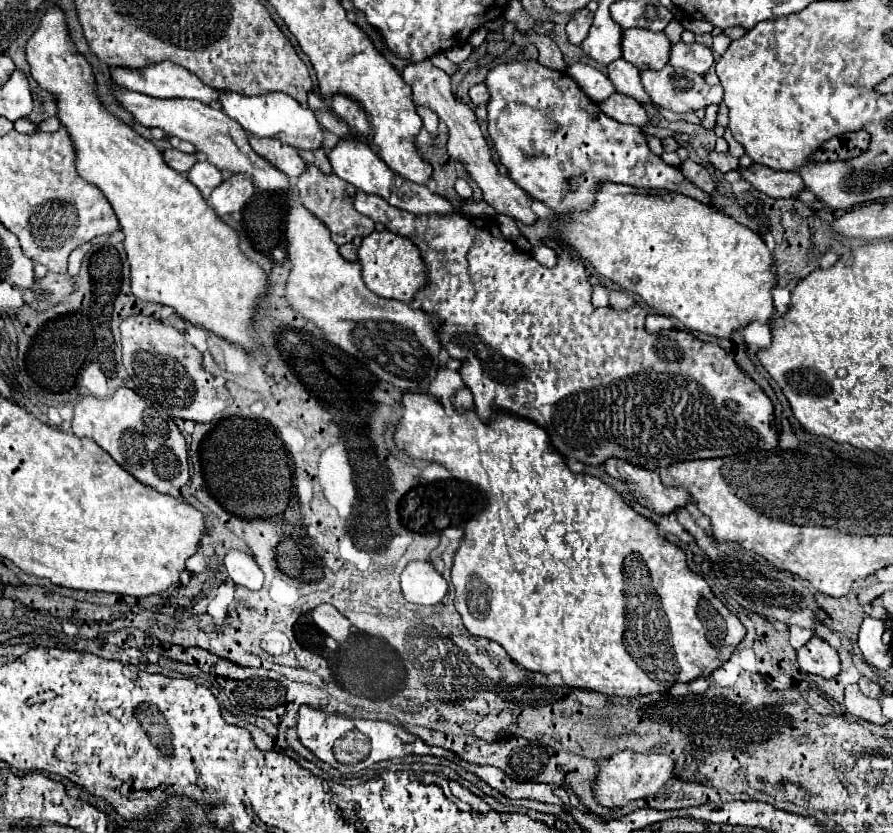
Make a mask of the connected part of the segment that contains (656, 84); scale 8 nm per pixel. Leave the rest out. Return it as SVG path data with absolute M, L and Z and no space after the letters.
M666 64L658 72L656 70L644 70L642 72L642 84L644 84L644 90L650 94L650 98L658 106L662 106L666 110L672 110L676 114L682 114L682 112L688 112L688 110L696 112L696 110L706 108L710 104L720 104L722 102L722 86L720 84L708 86L700 74L692 74L692 72L674 68L670 64Z

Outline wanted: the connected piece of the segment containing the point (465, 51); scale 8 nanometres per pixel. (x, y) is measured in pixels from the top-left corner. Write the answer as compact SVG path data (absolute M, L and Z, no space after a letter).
M468 44L468 46L460 46L460 48L454 48L454 50L448 50L448 52L444 52L444 56L446 56L450 62L460 64L460 62L464 62L464 60L470 56L470 52L472 52L472 46Z

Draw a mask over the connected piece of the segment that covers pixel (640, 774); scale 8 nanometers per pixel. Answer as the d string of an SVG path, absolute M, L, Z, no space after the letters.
M624 750L600 764L596 782L592 786L592 794L606 808L624 808L632 800L654 796L666 784L666 780L672 778L672 774L674 774L672 758L664 754L638 754L632 750Z

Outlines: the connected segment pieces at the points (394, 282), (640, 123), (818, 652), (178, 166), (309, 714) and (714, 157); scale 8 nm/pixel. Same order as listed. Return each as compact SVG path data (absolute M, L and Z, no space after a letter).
M388 230L374 232L362 240L358 248L358 262L362 264L362 278L368 290L382 298L412 302L416 292L426 286L426 264L420 256L420 250L412 244L412 240L392 234Z
M614 92L610 98L606 98L604 102L596 102L596 104L600 106L600 110L604 110L604 114L614 118L616 122L634 124L638 127L644 127L644 122L649 122L646 110L642 108L643 105L630 96L622 96Z
M812 636L812 640L798 650L798 664L804 672L822 676L826 680L838 676L840 658L838 652L822 638Z
M170 148L170 150L164 152L164 162L166 162L170 168L174 168L176 172L184 174L184 172L188 172L188 170L194 166L196 156L194 156L194 154L186 154L186 152L180 152L180 150Z
M300 706L296 732L302 746L306 746L318 760L334 768L334 716L328 716L310 706Z
M712 152L710 154L710 162L722 172L722 174L726 174L726 172L730 172L730 170L738 170L738 158L734 158L734 156L730 156L730 154L718 154L718 152Z

